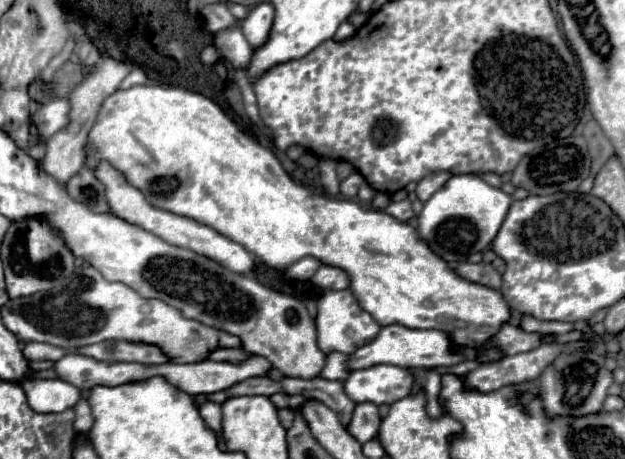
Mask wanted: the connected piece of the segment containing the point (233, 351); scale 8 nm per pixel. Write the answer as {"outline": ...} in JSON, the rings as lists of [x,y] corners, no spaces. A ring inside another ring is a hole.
{"outline":[[[217,347],[213,351],[209,351],[207,359],[211,361],[229,361],[229,363],[241,363],[245,359],[249,359],[251,355],[243,349],[237,349],[237,347]]]}

